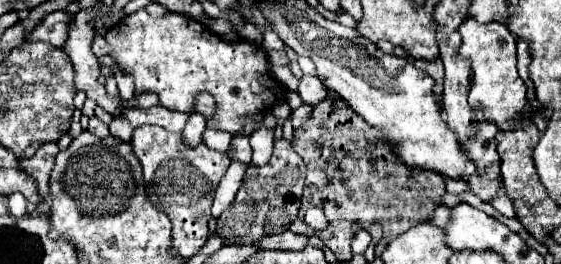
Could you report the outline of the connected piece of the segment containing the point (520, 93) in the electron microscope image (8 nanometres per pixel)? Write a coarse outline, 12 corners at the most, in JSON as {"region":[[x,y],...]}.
{"region":[[465,19],[459,55],[471,61],[469,105],[503,129],[527,115],[515,37]]}

